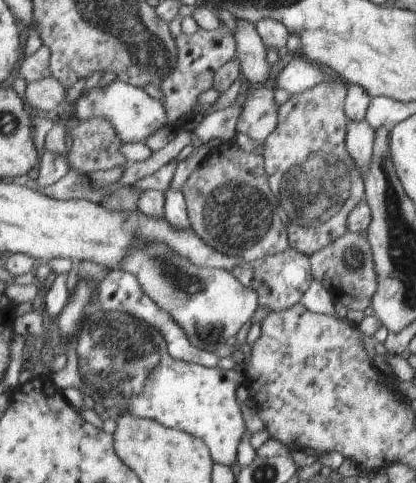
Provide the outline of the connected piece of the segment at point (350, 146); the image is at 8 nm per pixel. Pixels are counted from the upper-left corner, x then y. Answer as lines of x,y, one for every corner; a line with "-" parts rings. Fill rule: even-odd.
364,121
347,122
345,150
356,164
357,170
364,176
372,160
374,130

